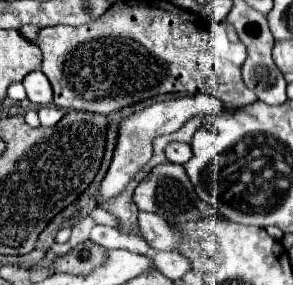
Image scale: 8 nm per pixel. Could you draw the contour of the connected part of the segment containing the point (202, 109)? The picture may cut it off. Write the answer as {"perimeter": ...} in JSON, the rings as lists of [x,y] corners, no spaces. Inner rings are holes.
{"perimeter":[[[187,95],[187,97],[177,97],[177,99],[155,103],[151,107],[145,107],[143,111],[137,111],[131,117],[127,117],[121,123],[119,143],[117,143],[111,167],[109,167],[109,171],[107,171],[107,175],[101,183],[97,201],[105,201],[105,199],[111,199],[111,197],[119,195],[127,187],[127,183],[133,179],[133,175],[147,165],[147,161],[153,155],[153,145],[151,143],[157,135],[171,135],[171,133],[179,131],[189,119],[219,113],[221,109],[223,109],[223,103],[215,101],[215,97],[211,97],[211,95]]]}

